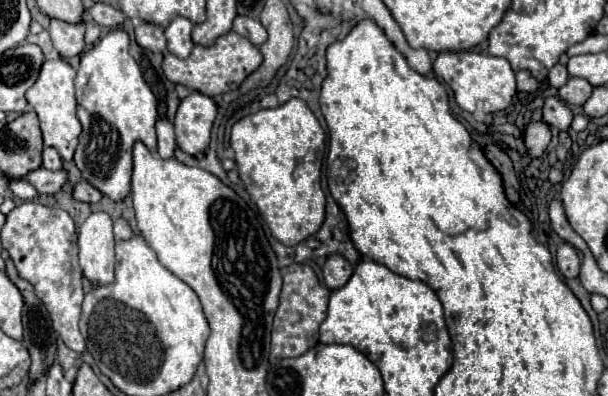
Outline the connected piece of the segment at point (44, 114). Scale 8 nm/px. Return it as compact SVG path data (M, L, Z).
M45 60L39 72L37 82L27 90L27 102L37 112L43 132L45 146L57 148L63 160L71 160L79 134L81 134L81 122L75 116L75 70L65 60Z

